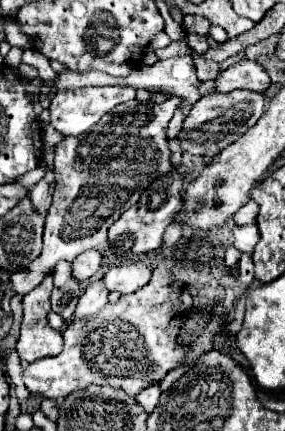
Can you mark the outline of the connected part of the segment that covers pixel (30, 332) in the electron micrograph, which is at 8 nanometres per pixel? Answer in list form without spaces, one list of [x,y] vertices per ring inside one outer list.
[[[46,276],[42,284],[28,292],[22,300],[24,320],[20,326],[16,350],[18,356],[26,362],[56,356],[62,352],[62,334],[54,330],[46,320],[46,314],[50,312],[50,292],[52,276]]]

